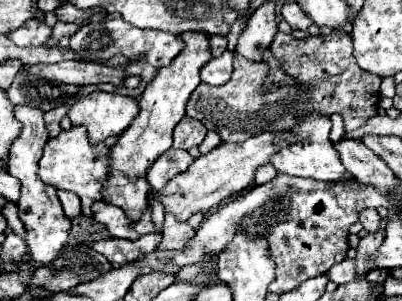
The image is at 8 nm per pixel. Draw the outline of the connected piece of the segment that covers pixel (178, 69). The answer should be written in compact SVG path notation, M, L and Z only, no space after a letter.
M186 31L186 35L178 37L184 41L184 49L170 67L156 71L140 97L140 111L134 117L134 123L130 123L130 127L122 131L118 141L110 147L110 175L106 175L106 187L102 191L104 201L120 207L130 221L138 221L144 213L150 193L146 171L166 149L172 147L172 131L184 117L186 101L200 83L200 67L212 57L210 37L202 35L202 31Z

